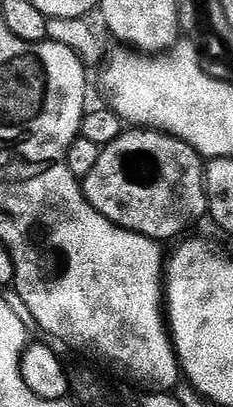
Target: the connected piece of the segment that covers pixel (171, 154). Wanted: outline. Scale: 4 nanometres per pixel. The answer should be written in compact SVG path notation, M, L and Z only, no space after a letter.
M131 128L100 149L96 167L81 185L88 204L101 216L129 232L167 244L170 238L186 235L186 230L207 214L204 169L204 159L189 143L162 130Z

